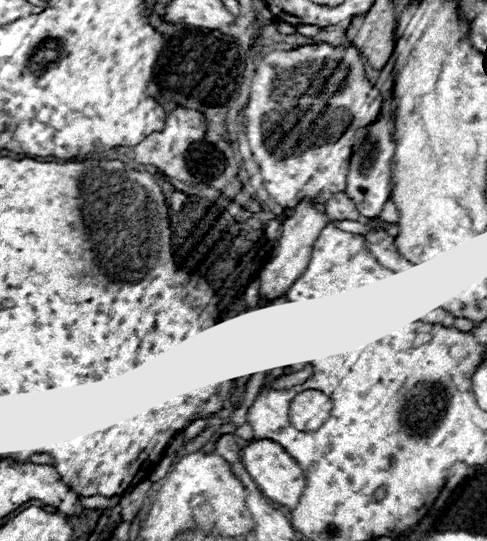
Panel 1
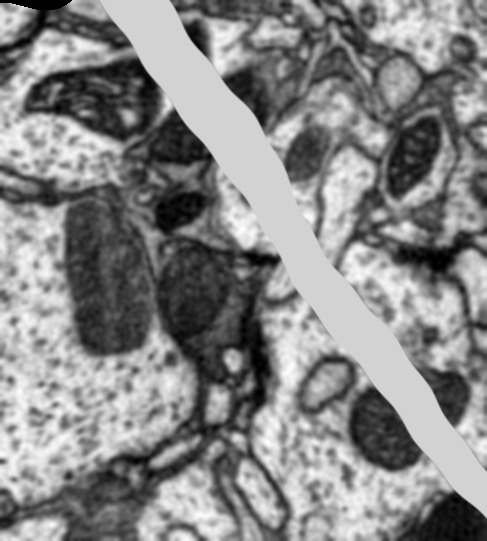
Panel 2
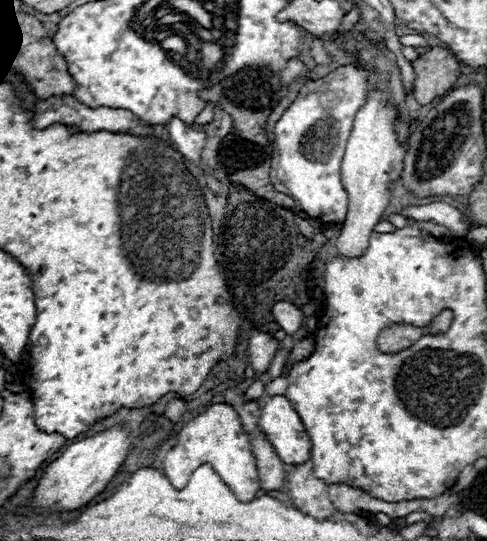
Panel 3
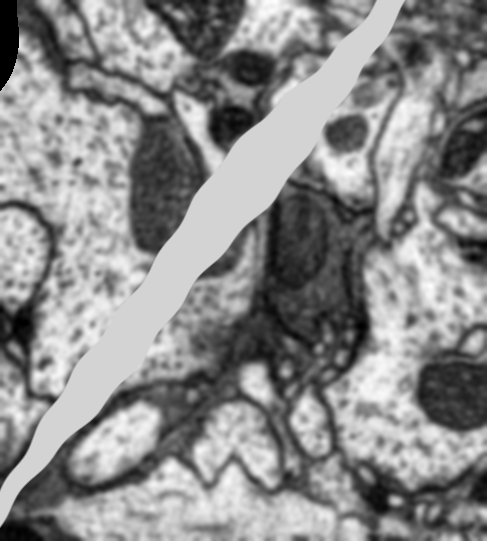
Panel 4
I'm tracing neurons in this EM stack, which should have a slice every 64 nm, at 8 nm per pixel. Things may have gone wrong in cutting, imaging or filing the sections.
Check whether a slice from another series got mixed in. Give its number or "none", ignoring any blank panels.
none

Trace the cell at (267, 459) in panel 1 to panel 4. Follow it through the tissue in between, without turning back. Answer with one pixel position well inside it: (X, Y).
(309, 418)

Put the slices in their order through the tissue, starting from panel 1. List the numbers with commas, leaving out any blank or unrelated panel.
1, 2, 3, 4

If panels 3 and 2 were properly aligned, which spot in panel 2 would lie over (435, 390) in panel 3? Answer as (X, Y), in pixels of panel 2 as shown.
(387, 432)

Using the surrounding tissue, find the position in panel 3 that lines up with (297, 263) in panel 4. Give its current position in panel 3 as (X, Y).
(254, 264)

